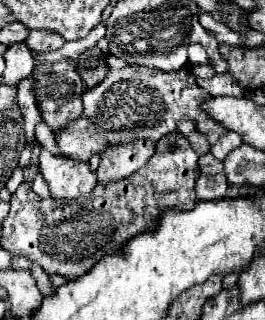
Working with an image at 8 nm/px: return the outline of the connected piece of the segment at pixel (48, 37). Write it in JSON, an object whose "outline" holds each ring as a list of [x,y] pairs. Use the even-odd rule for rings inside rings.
{"outline":[[[41,29],[41,31],[29,31],[25,43],[33,53],[45,53],[45,51],[55,51],[55,49],[63,47],[65,41],[61,35]]]}

